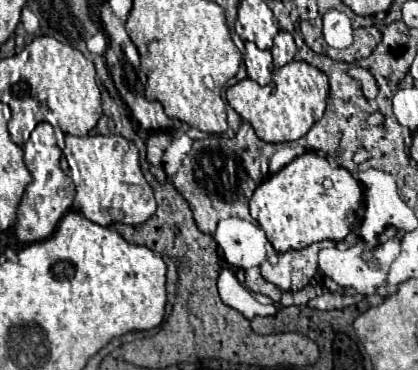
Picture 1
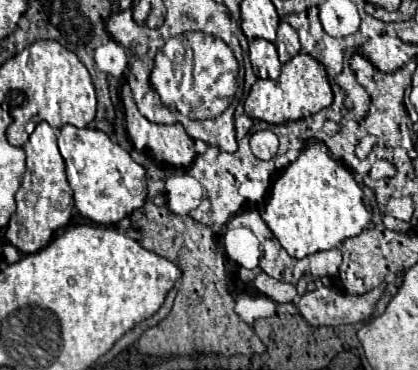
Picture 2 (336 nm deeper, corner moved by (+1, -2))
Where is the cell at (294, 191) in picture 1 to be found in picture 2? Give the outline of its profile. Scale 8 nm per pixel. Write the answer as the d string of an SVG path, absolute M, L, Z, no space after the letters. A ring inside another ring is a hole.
M305 140L297 160L273 184L261 216L293 258L337 248L345 238L357 236L371 222L371 214L363 204L363 190L355 182L353 172L341 160L335 160L321 140Z

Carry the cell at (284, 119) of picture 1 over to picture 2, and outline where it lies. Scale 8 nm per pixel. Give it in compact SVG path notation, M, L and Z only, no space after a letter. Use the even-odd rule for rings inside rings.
M299 52L289 62L283 64L281 76L277 80L257 80L245 100L245 114L251 118L265 120L269 124L283 124L289 120L299 120L311 116L333 102L333 92L327 80L325 66L313 56Z

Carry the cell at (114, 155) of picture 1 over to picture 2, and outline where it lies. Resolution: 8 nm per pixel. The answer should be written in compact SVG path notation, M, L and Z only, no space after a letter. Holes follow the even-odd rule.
M63 126L57 144L63 156L76 209L82 217L97 224L117 224L133 210L141 208L147 198L147 172L105 132L93 128Z

